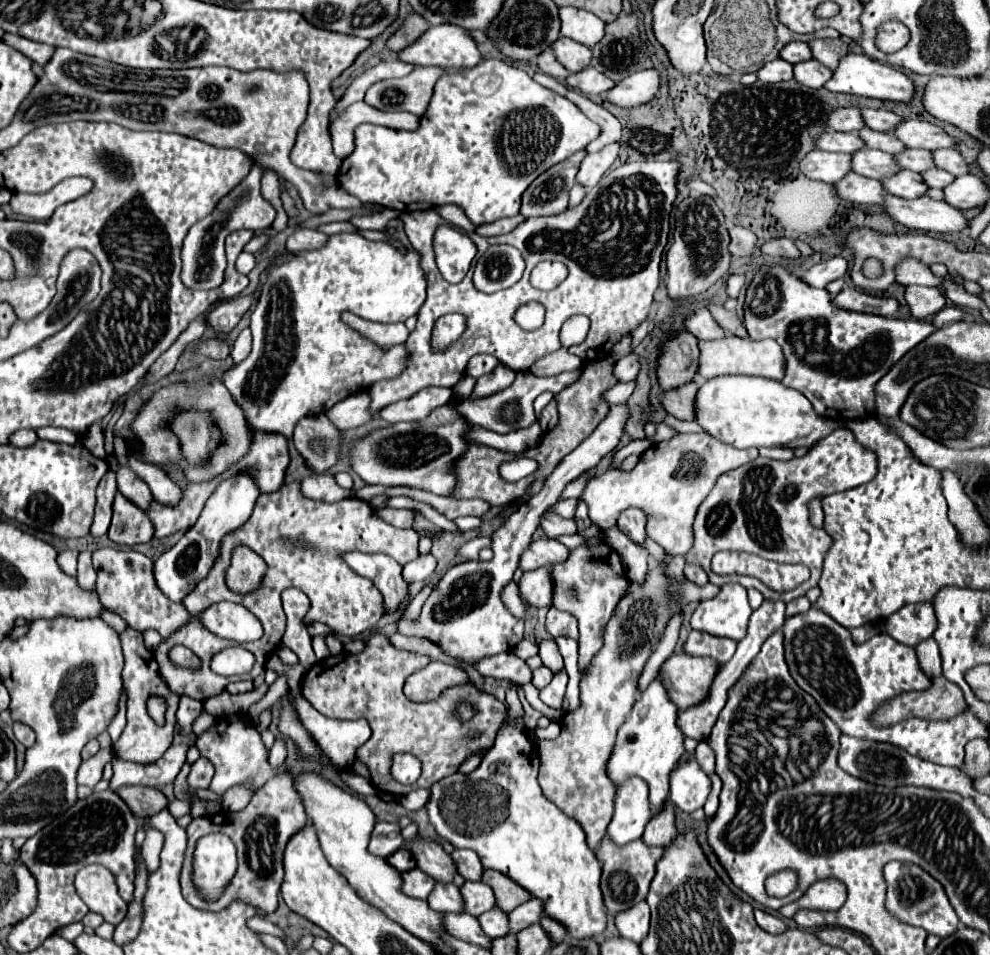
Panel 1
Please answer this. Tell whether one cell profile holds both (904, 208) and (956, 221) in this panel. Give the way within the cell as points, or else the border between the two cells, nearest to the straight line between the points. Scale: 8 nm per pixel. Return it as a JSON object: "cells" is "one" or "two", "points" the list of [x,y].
{"cells":"one","points":[[929,218]]}

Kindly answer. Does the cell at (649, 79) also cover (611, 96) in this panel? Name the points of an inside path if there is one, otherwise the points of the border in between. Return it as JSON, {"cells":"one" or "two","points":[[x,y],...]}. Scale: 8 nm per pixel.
{"cells":"one","points":[[625,94]]}

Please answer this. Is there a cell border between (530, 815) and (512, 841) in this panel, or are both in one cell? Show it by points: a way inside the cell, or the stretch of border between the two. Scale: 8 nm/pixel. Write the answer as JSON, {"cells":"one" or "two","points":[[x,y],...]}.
{"cells":"one","points":[[523,833]]}

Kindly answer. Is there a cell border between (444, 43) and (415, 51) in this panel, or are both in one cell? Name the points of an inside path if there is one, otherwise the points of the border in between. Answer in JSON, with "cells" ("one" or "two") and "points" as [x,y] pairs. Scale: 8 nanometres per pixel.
{"cells":"one","points":[[436,39]]}

